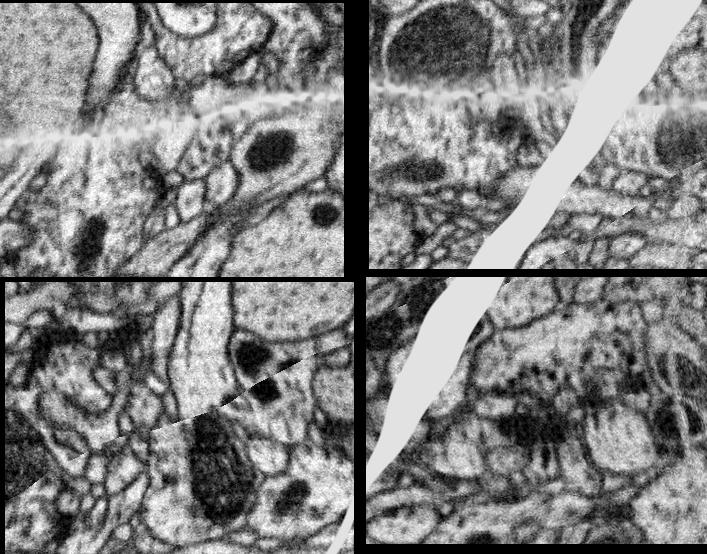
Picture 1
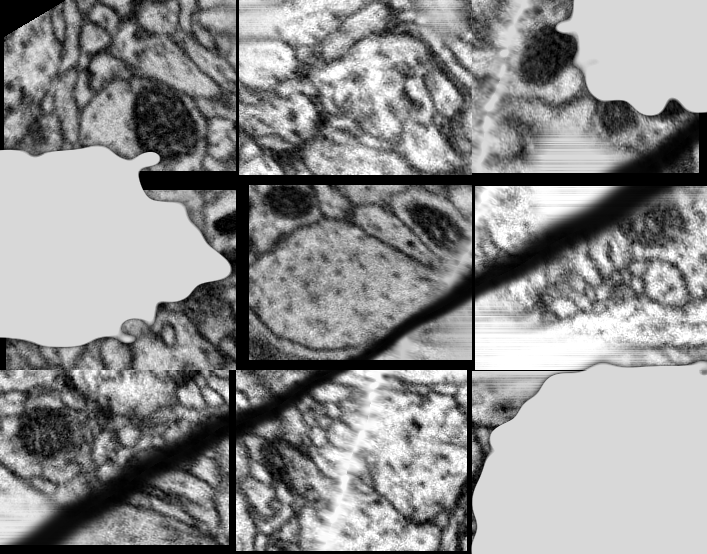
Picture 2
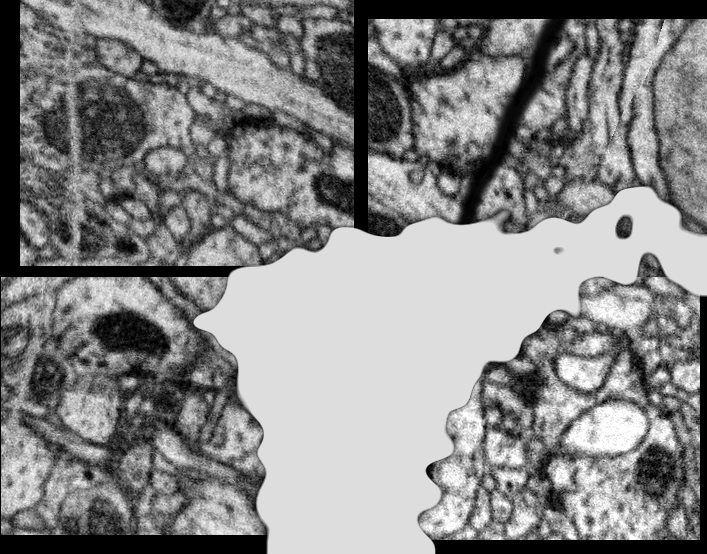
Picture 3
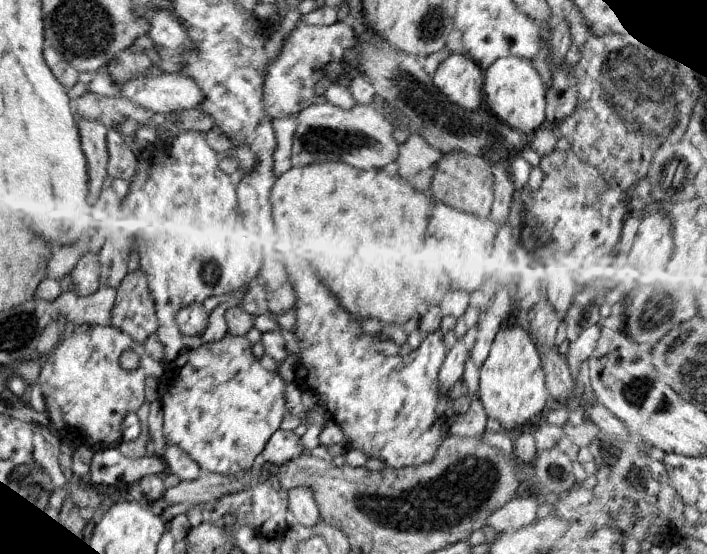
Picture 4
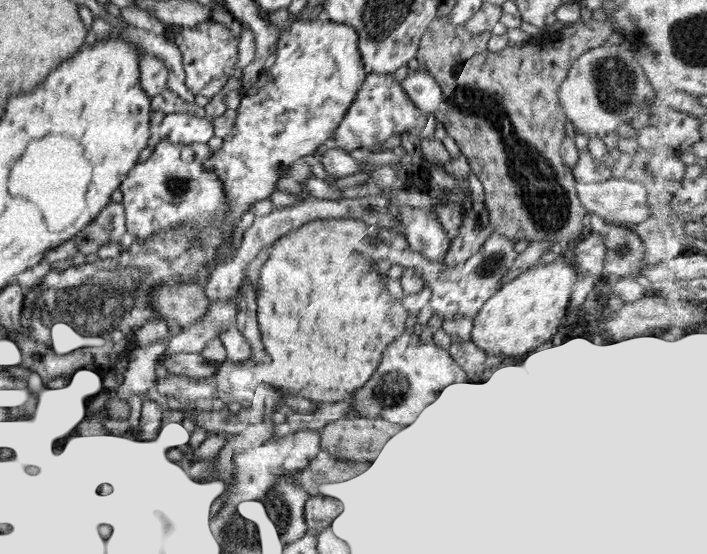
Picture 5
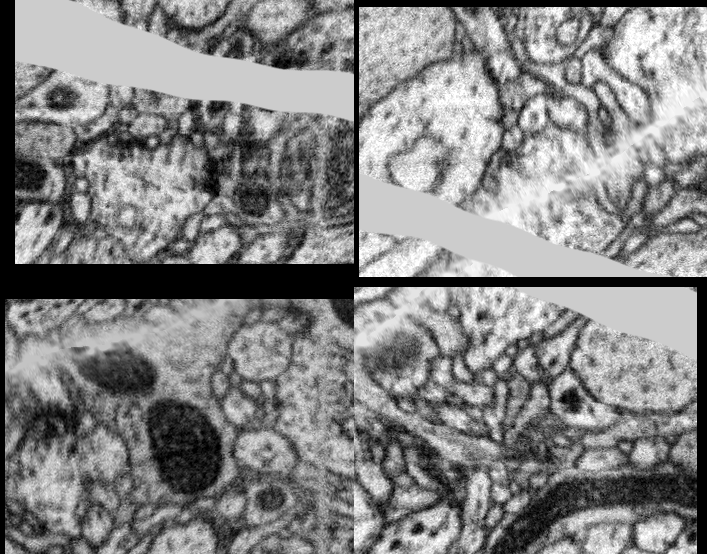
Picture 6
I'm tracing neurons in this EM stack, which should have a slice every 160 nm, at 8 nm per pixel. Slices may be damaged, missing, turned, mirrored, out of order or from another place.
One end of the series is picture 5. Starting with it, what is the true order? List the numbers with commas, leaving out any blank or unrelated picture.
5, 6, 4, 2, 3, 1

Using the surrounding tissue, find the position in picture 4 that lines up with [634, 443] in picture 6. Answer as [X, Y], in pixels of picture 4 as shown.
[395, 140]

